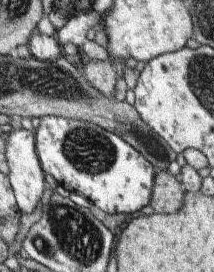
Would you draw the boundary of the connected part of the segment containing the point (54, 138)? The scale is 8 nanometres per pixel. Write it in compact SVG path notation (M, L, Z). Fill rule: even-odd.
M51 115L40 120L36 151L44 174L53 176L65 190L91 200L105 214L135 214L149 204L154 166L123 138L81 119Z

